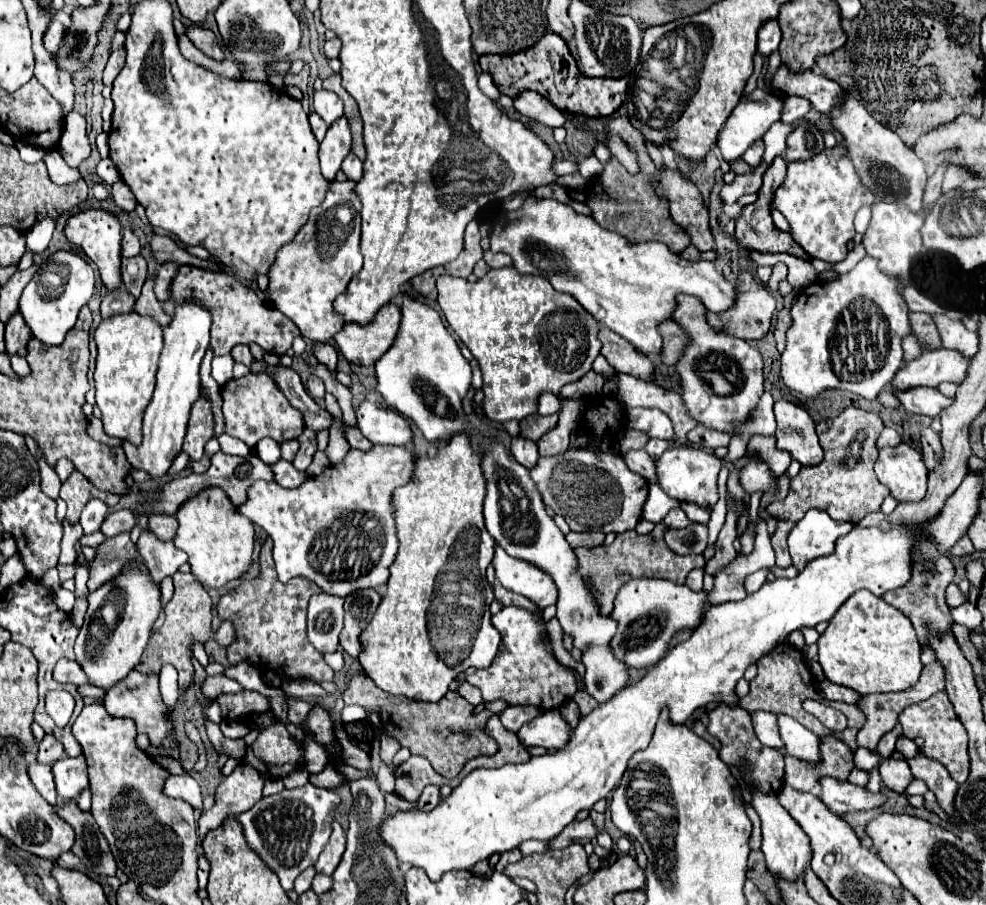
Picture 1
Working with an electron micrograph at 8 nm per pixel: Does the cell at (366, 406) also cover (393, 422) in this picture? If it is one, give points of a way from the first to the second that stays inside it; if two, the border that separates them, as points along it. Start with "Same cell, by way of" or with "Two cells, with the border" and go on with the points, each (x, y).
Same cell, by way of (380, 413)

